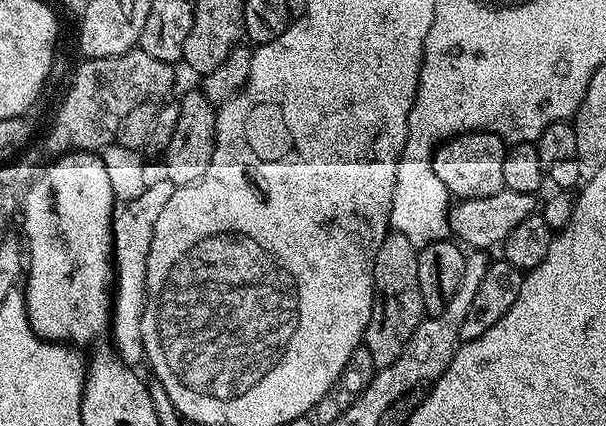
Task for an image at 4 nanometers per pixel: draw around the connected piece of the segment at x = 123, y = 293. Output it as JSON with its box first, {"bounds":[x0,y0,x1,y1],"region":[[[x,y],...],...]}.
{"bounds":[109,179,177,362],"region":[[[166,179],[152,180],[138,195],[127,204],[120,204],[111,222],[113,234],[113,316],[109,326],[110,336],[115,336],[114,348],[124,362],[142,362],[143,336],[141,319],[147,306],[147,264],[149,263],[149,243],[153,243],[153,227],[157,227],[165,203],[173,199],[177,186]]]}

